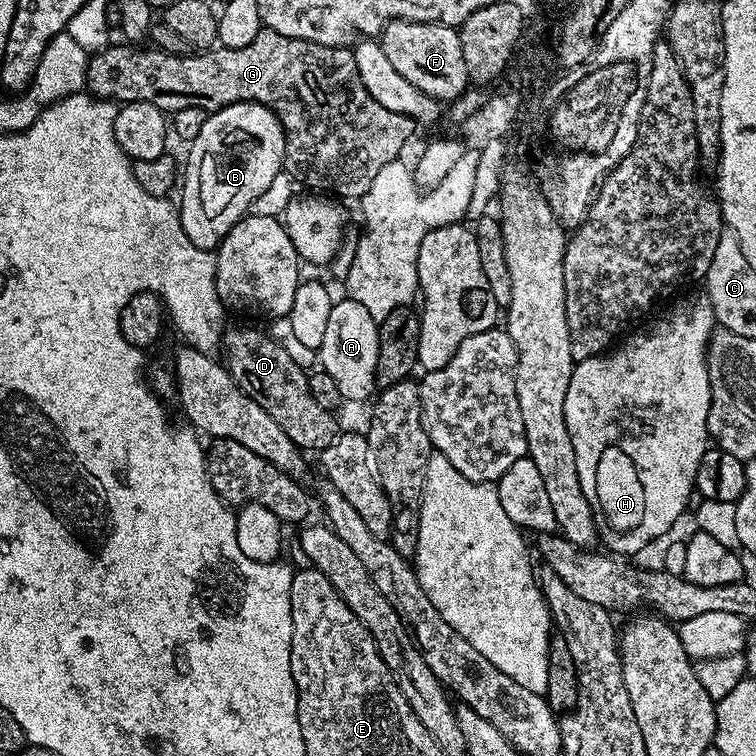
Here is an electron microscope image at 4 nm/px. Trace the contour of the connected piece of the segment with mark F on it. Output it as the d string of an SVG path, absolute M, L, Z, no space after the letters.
M395 20L387 24L378 39L382 50L386 50L386 58L390 58L390 66L394 66L406 82L418 86L418 90L428 96L450 102L470 87L466 58L462 58L462 42L456 28L430 22Z

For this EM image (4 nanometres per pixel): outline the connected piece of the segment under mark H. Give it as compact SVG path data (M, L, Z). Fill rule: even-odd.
M707 299L684 300L676 304L661 320L653 322L649 328L641 330L637 336L632 336L624 345L605 350L599 356L591 356L579 361L572 369L570 386L566 386L566 430L570 434L570 443L574 445L574 458L578 466L578 482L582 482L582 494L586 494L586 502L590 502L590 510L594 514L596 535L599 543L605 544L609 553L620 558L632 558L635 552L643 550L647 544L655 542L659 536L664 536L676 524L676 519L684 512L688 499L694 496L696 487L696 471L698 462L702 462L702 454L710 446L708 434L708 415L710 414L710 374L708 373L708 339L712 337L717 327L716 314Z

